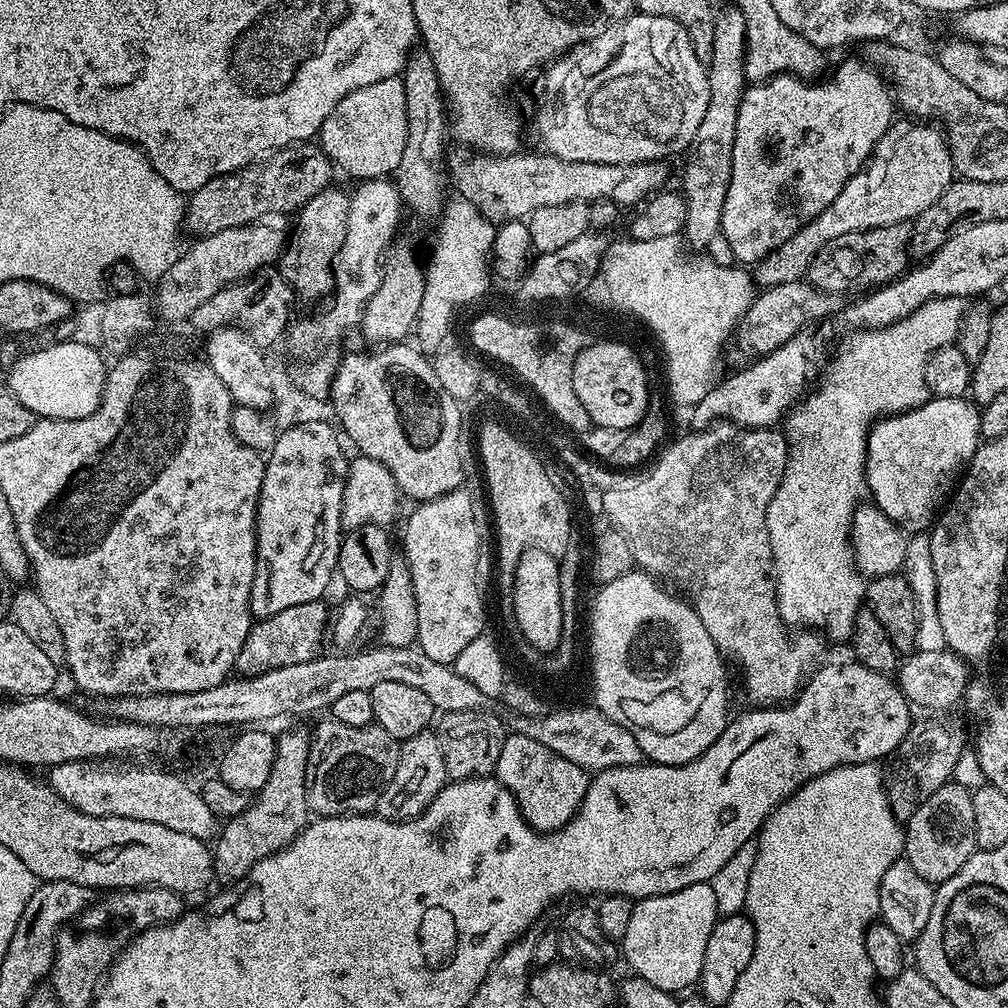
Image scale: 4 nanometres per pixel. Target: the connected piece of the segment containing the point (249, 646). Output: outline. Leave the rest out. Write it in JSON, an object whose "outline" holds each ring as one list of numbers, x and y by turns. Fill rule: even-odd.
{"outline":[[323,599,314,602,302,602,302,606,290,606,270,618,253,623,246,642,242,642,242,650,238,650,235,671,241,677,261,676,263,672,269,672,282,666,298,666,298,662,310,662,316,656,321,655,320,643,326,640,326,633,330,628,330,608,324,605]]}

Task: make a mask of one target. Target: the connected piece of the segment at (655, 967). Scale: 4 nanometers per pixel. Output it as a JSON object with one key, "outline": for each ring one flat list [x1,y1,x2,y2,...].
{"outline":[[711,883,686,886,686,890,674,894,635,901,630,927,622,941,622,956,624,952,631,971,650,982,650,986,680,994,683,988,691,984,693,987,699,981,702,958,706,958,706,942,710,942,717,919]]}

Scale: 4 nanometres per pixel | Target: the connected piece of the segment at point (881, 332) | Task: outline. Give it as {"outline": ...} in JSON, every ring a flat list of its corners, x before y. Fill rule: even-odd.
{"outline":[[958,296,934,298,883,328,865,327,849,331,852,333,841,342,832,365,829,368,827,365,823,373,824,385,809,391,789,411,786,417,788,468,782,474,782,482,766,510,776,577,776,605,785,624,803,626,808,630,828,628,828,636,832,640,847,641,851,637,856,627,856,613,864,603,866,587,865,577,856,566,850,537,853,511,861,503,860,495,866,492,864,467,868,432,876,421,885,416,921,408,930,399,924,367,932,351,943,344,953,343,959,337,966,315,964,304,965,301]]}

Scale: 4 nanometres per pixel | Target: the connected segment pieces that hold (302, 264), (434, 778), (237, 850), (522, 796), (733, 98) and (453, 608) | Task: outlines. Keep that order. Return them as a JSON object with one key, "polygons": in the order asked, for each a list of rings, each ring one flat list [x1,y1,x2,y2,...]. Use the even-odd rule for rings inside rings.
{"polygons":[[[337,186,324,188,306,201,295,213,296,229,287,237,284,251,280,253,278,270,292,287,293,293,304,300,327,297,333,291,332,260,346,238,349,193]],[[425,730,414,734,414,738,403,741,400,746,398,770,394,778,382,790,374,809,375,815,384,820,413,820,426,810,437,794,449,783,446,764,442,762,442,748,435,731]],[[300,728,276,736,274,766,266,786,251,797,248,809,232,820,223,821,212,848,212,871,215,879,241,880,262,858,282,851,310,823,304,778,308,765,309,733]],[[519,734,505,735,494,776,515,798,525,822,541,834,557,832,571,822,584,800,590,779,589,773,574,766,574,762,566,762,562,754,554,754,554,750,546,750,542,742]],[[729,10,729,12,717,11,714,16,714,23,712,26,712,58,707,65,708,81,710,82,710,106,706,106,706,118,702,118,702,126,698,126,698,134,694,134,691,144,686,149,686,155,684,160,684,188,682,188,682,195,685,202,686,216,684,229,682,236,689,245,693,244,693,249,704,250,707,249,710,238,721,235,720,219,722,218,722,206,726,202,726,190,730,186,730,174,732,173,732,150,734,148,734,134,736,133,736,123,738,122,738,106,740,100,744,97,744,90,746,87,746,81,744,78,744,47,746,46,746,22,744,21,744,15,735,10]],[[461,486,433,500,417,503,413,507,416,509,409,514,408,521,404,524,404,549,402,549,402,555,410,566,410,574,414,582,414,598,418,602,418,634,416,635,416,644,426,655,434,658,434,662,451,665,455,665,458,654,462,654,463,648,469,642,474,642,474,638,485,635,486,632,486,628,484,628,484,600,480,597,480,584,476,581,476,575,480,572,480,524,476,521,476,504,472,501,472,496,466,489,467,487]]]}

